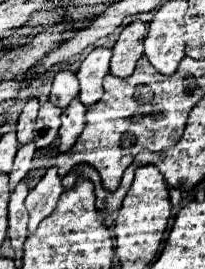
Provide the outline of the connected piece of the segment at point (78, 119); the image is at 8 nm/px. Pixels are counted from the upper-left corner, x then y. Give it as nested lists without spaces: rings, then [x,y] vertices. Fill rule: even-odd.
[[[77,98],[71,100],[71,104],[63,110],[59,128],[59,152],[67,152],[75,144],[85,126],[85,110],[87,108]]]

